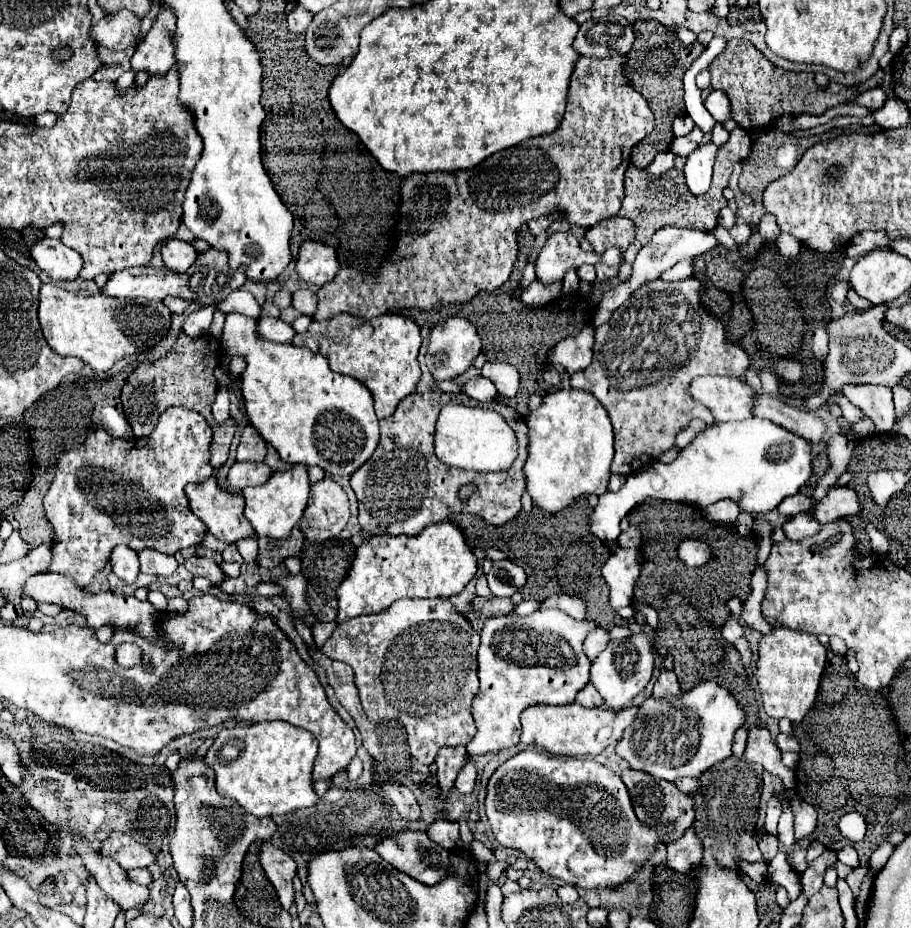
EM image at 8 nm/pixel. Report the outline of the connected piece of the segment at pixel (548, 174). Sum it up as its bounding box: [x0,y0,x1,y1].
[316,58,654,322]

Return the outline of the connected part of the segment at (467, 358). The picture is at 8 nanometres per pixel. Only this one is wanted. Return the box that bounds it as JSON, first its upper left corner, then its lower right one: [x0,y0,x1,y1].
[426,318,482,382]

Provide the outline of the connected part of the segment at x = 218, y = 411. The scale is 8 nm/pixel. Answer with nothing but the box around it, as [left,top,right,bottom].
[212,386,230,422]

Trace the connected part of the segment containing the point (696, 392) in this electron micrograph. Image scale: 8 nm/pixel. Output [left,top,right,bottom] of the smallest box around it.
[688,376,754,422]

